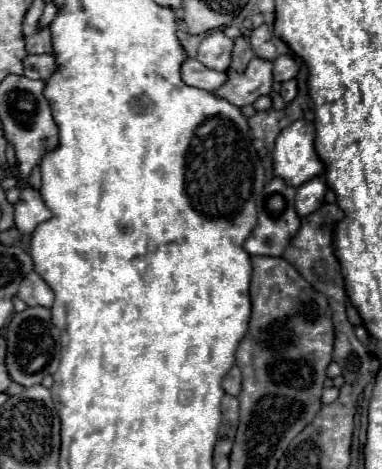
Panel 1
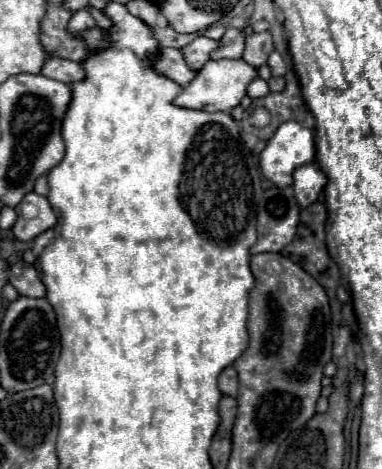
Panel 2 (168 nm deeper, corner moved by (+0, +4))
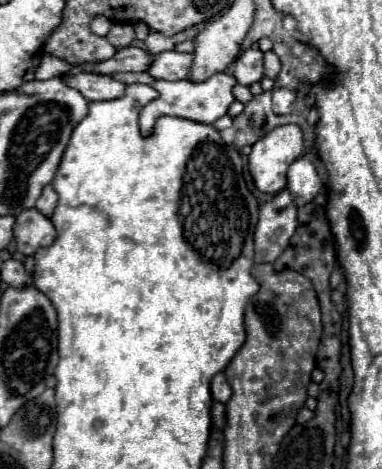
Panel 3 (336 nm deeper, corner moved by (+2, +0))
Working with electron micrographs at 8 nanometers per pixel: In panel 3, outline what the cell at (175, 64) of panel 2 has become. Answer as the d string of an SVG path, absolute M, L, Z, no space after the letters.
M123 47L115 53L115 57L97 63L97 65L79 65L73 67L69 73L79 73L79 71L89 71L89 73L101 73L101 75L109 75L109 73L117 73L117 71L149 71L149 65L153 65L153 53L149 53L147 49L139 49L139 47Z

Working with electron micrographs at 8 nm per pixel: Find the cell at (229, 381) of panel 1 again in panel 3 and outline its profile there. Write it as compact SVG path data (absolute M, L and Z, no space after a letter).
M217 373L213 377L213 381L211 381L211 395L213 395L215 401L221 401L221 403L229 401L231 387L229 387L229 383L227 383L227 379L225 379L223 373Z

